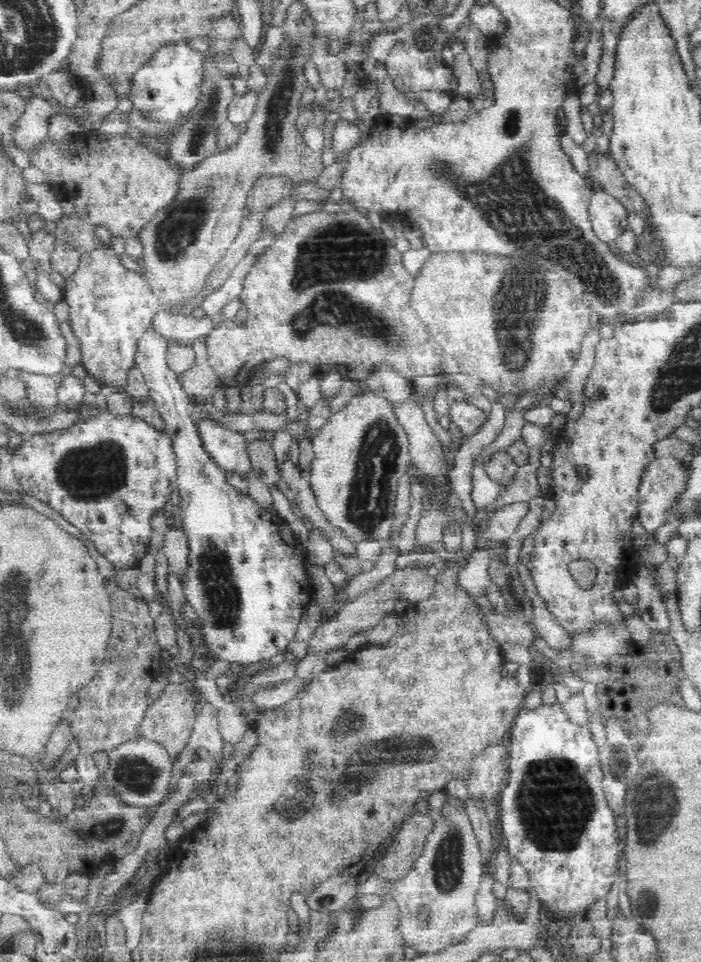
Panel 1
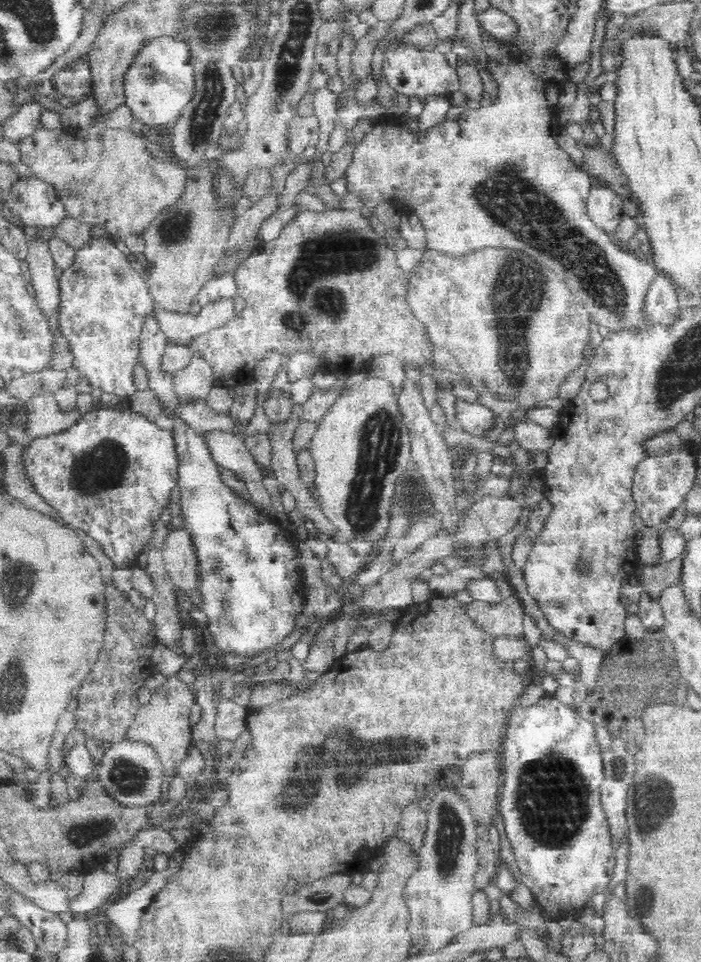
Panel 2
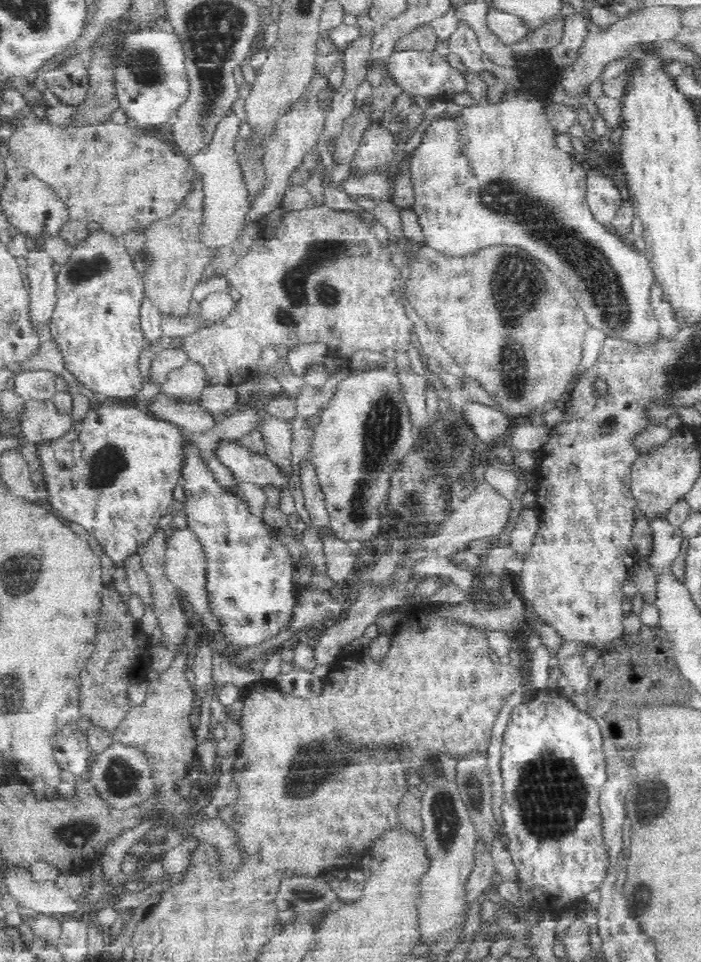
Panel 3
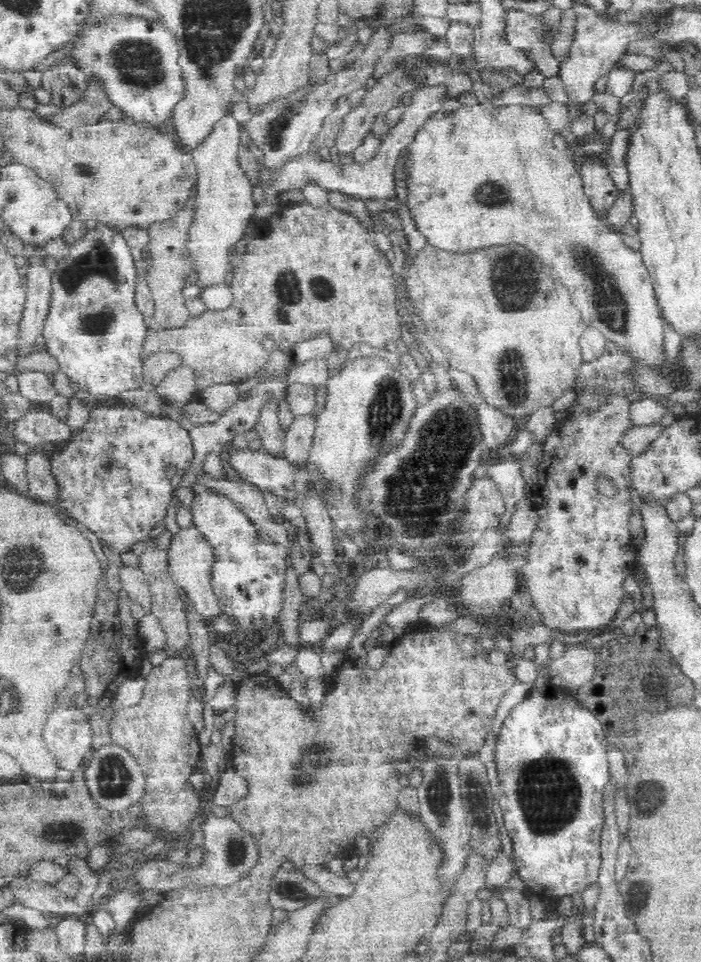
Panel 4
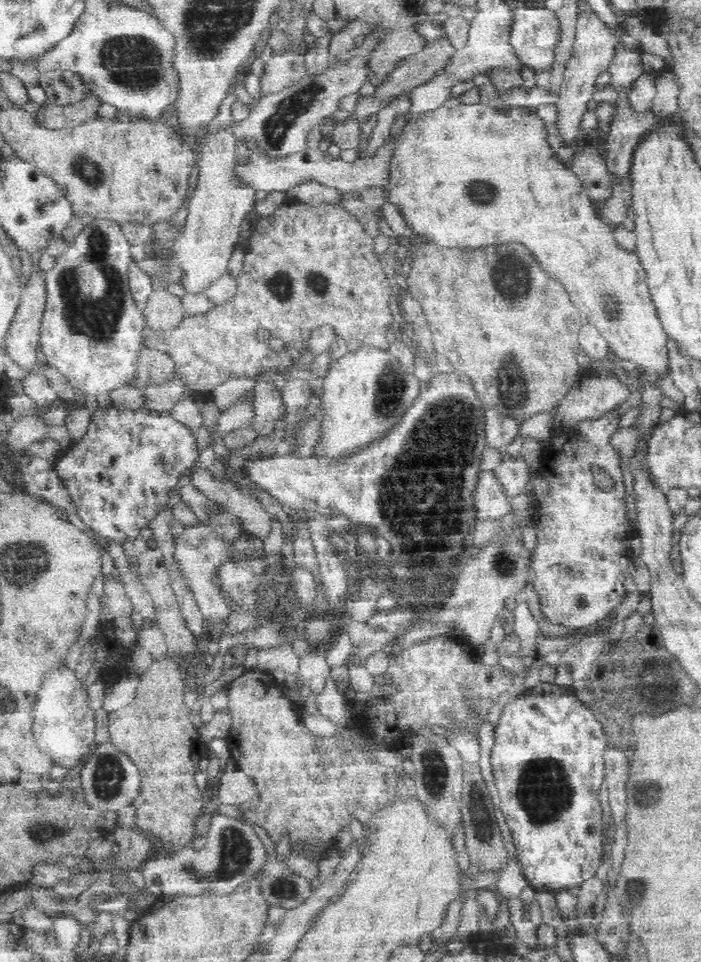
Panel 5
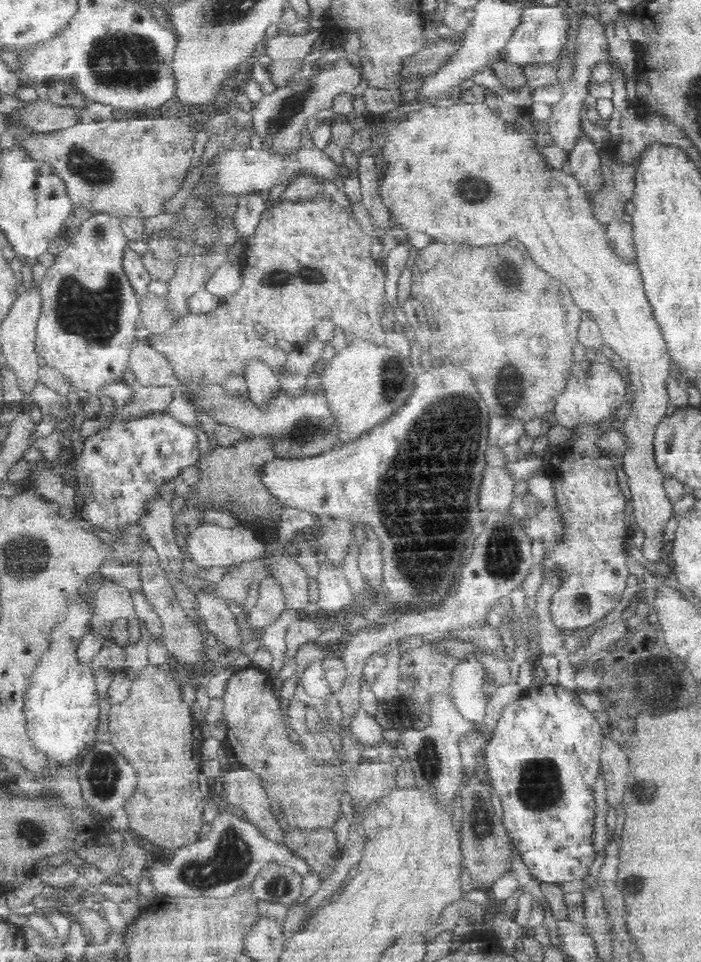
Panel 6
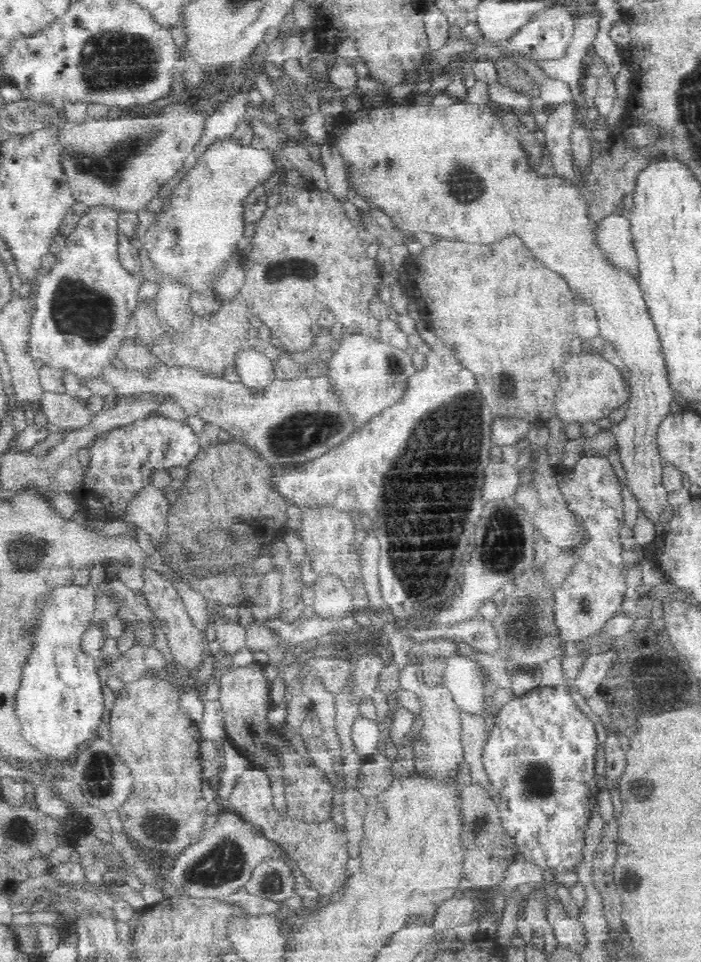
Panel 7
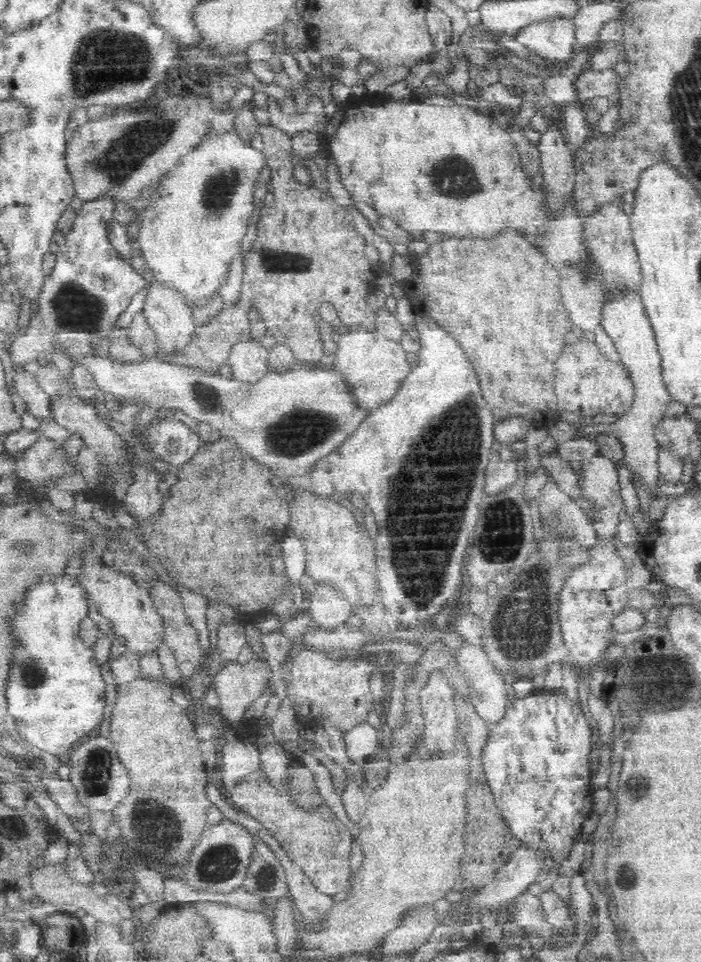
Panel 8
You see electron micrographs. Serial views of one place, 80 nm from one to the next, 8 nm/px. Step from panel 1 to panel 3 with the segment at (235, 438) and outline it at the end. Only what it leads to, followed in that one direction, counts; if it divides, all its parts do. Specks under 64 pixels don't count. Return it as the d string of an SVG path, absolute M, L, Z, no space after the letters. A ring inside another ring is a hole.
M225 441L215 455L234 475L234 482L250 482L262 488L268 484L279 492L289 490L291 476L284 467L273 462L266 455L258 455L238 445L238 441Z

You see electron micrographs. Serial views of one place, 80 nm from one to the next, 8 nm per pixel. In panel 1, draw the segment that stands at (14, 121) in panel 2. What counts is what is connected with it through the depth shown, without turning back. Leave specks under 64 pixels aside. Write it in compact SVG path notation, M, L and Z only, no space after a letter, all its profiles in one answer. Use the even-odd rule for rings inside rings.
M34 94L30 100L26 100L24 112L11 130L14 142L26 152L37 147L48 135L49 118L56 112L56 108L46 99Z

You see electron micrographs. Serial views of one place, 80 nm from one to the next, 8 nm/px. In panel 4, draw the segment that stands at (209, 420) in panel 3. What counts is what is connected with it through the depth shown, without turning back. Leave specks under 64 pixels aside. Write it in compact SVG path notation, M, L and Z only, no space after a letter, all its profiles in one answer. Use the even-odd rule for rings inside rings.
M140 387L137 389L124 389L124 392L118 395L118 400L120 400L120 405L146 412L152 416L168 417L181 422L188 431L194 428L194 425L192 425L190 421L186 421L186 419L180 415L182 408L165 406L163 400L161 400L153 390L148 392L140 389Z

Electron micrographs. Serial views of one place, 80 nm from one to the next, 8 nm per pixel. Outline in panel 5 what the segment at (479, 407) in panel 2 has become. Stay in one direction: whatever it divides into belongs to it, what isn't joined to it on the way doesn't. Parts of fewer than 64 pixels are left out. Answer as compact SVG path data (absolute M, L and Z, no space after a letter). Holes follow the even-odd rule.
M487 408L485 420L487 447L503 450L520 435L520 424L514 418L502 416L495 409Z

